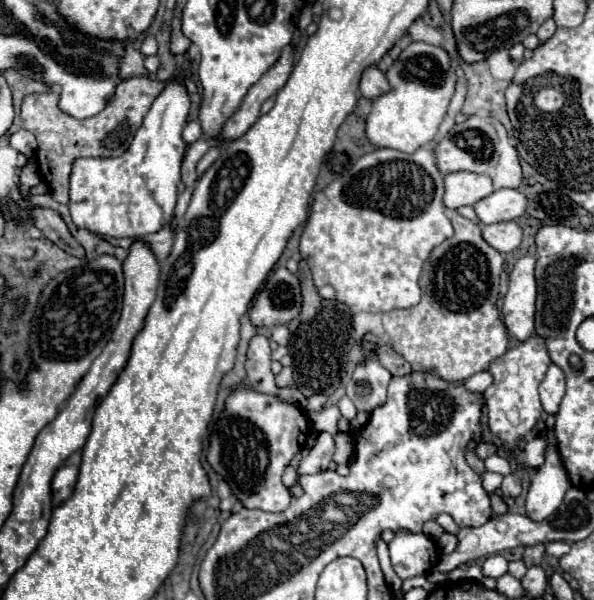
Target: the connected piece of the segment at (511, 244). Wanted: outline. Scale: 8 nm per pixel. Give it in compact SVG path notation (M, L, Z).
M516 221L506 223L494 223L494 225L482 225L482 235L488 245L492 245L502 255L508 251L514 251L522 241L522 229Z

